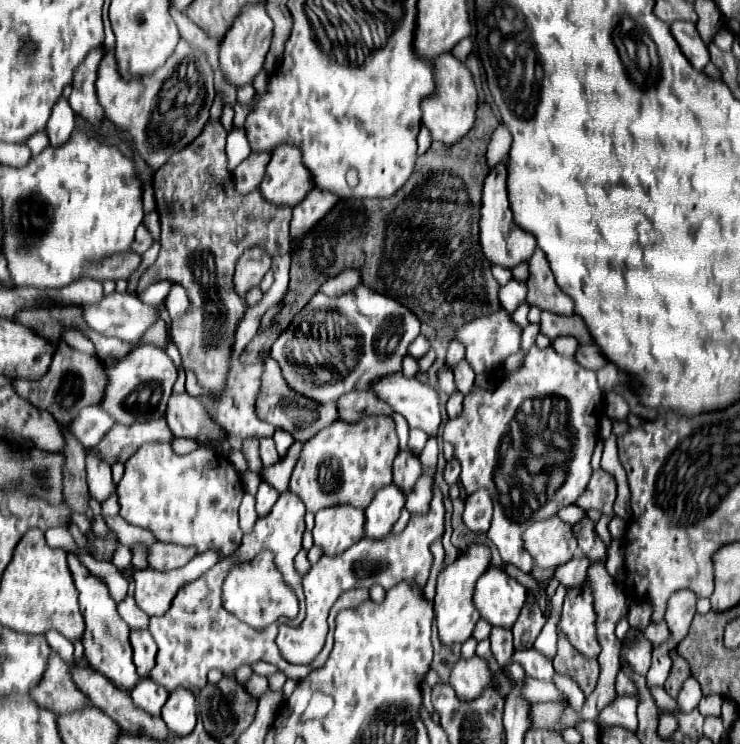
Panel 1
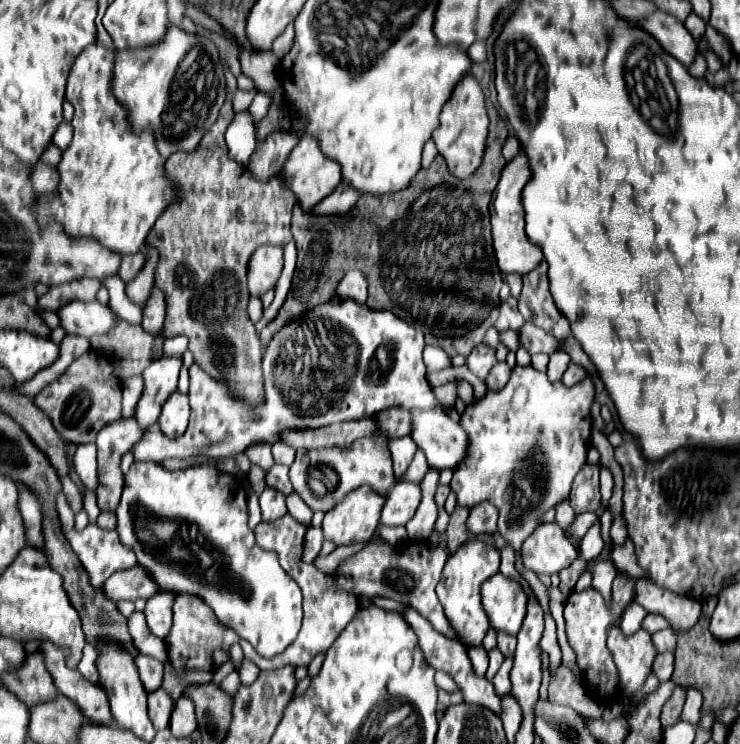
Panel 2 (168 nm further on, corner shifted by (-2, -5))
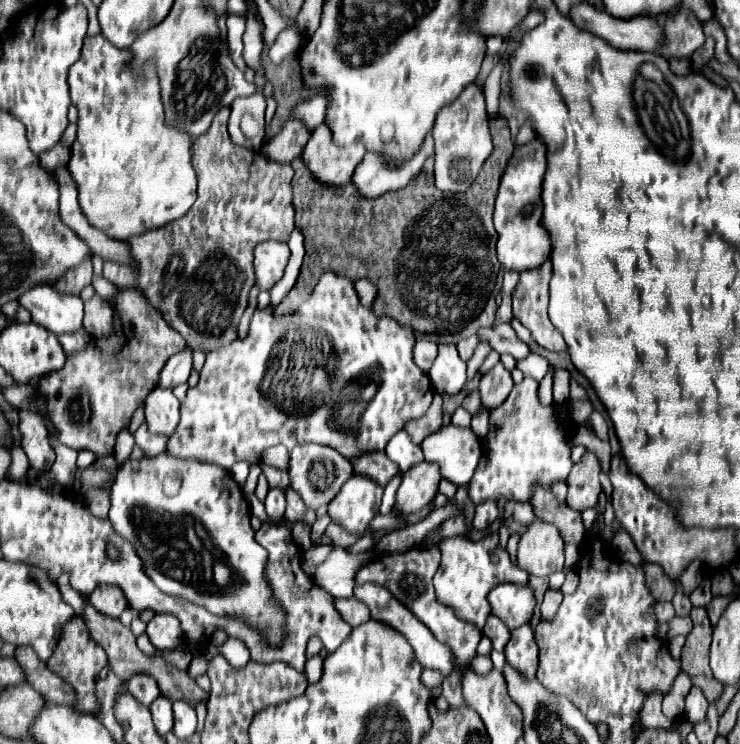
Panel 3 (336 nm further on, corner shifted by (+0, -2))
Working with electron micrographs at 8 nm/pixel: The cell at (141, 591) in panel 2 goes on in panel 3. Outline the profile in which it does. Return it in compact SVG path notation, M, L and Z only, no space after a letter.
M100 584L88 596L88 600L94 604L94 608L98 608L98 612L102 612L106 616L114 616L114 618L118 618L122 614L122 610L128 606L128 600L126 600L122 588L114 586L114 584Z

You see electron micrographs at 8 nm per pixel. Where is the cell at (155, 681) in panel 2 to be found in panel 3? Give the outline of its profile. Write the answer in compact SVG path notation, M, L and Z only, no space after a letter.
M142 672L134 674L134 676L130 676L126 686L144 706L150 706L160 696L158 684L156 684L154 676L150 676L150 674L142 674Z

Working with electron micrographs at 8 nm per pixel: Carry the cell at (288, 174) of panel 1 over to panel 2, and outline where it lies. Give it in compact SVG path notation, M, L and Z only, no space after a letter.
M304 135L300 139L300 143L290 153L282 173L284 173L284 183L294 191L294 195L296 195L298 203L302 205L302 209L312 209L316 203L320 203L324 197L328 197L342 181L340 163L330 159L330 157L326 157L320 151L318 139L314 135Z

